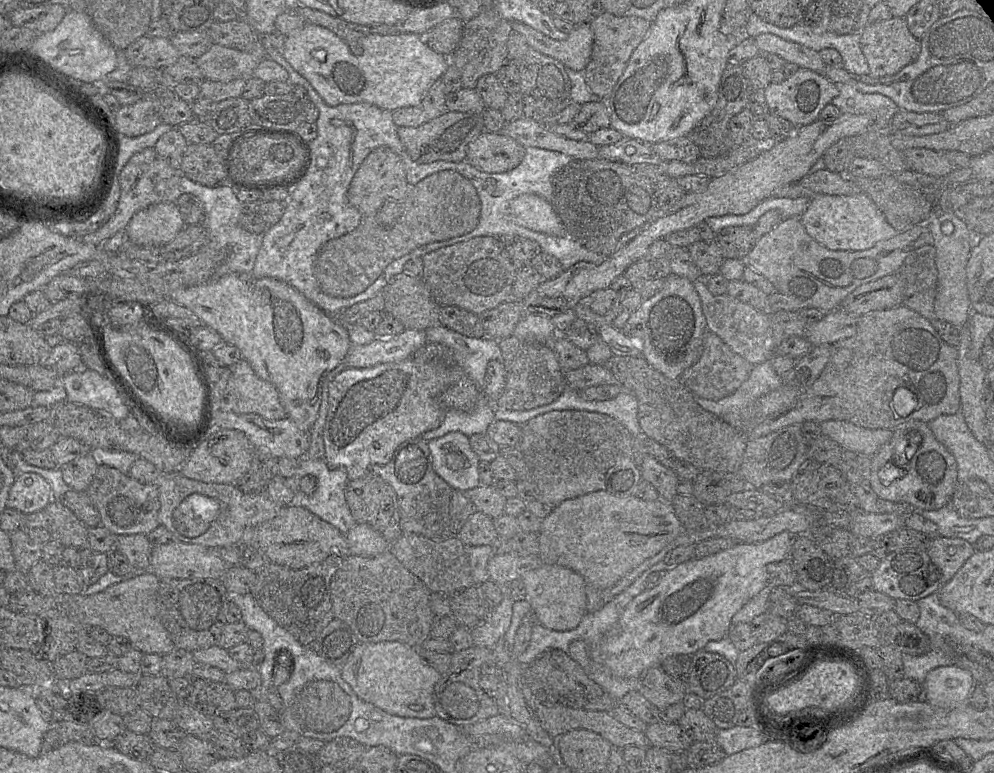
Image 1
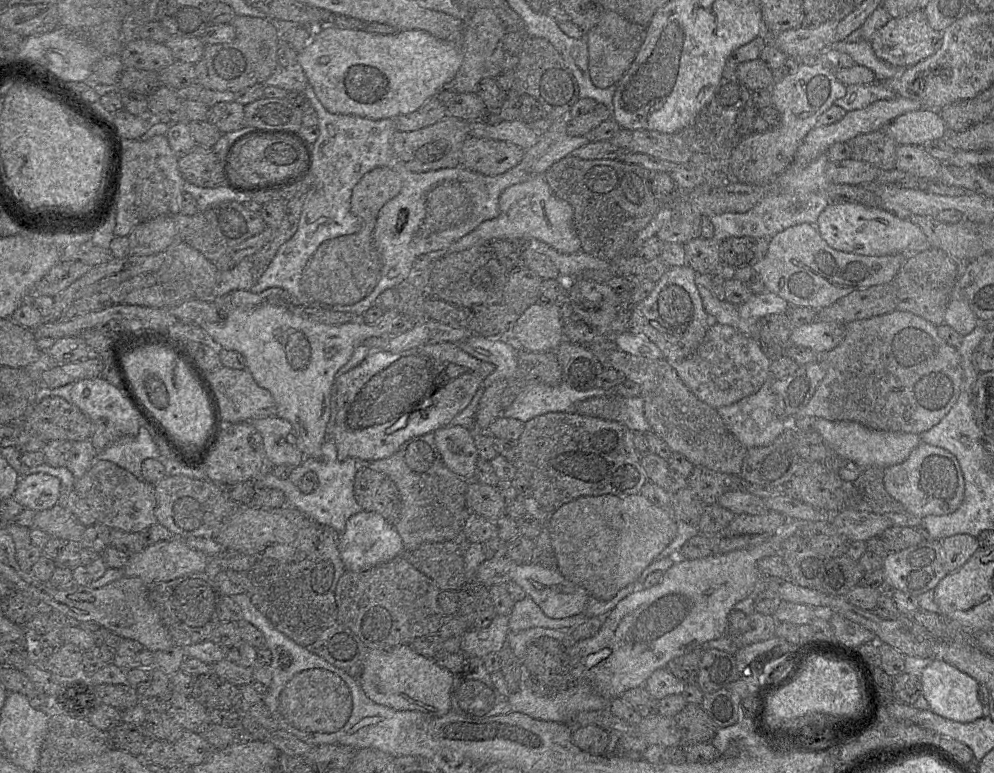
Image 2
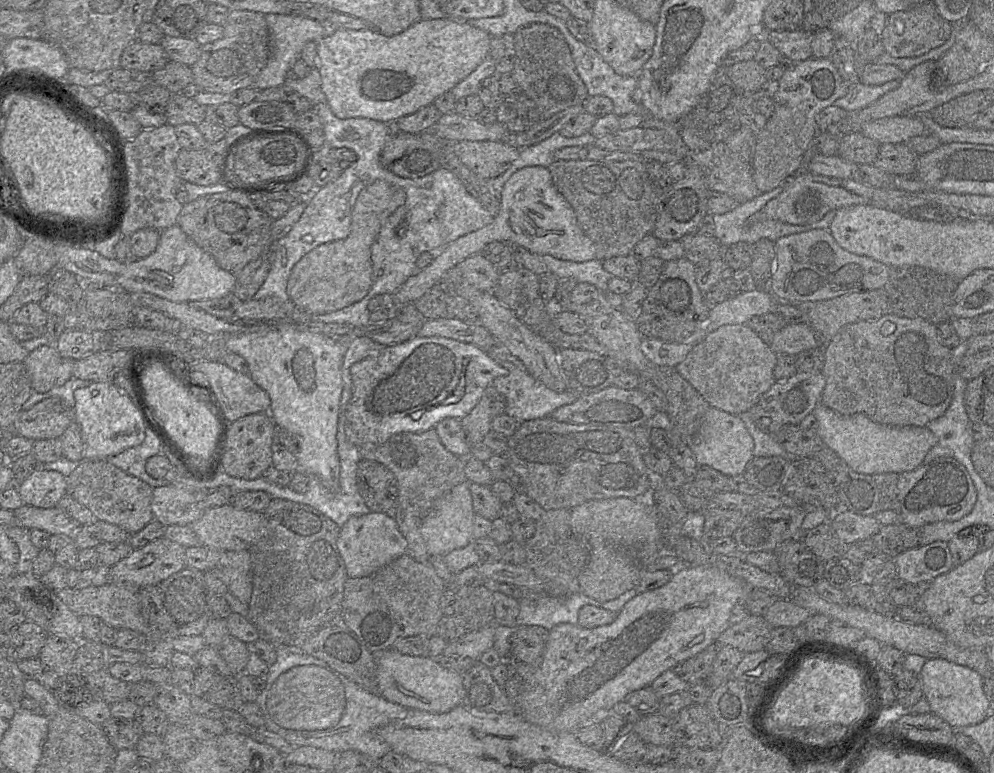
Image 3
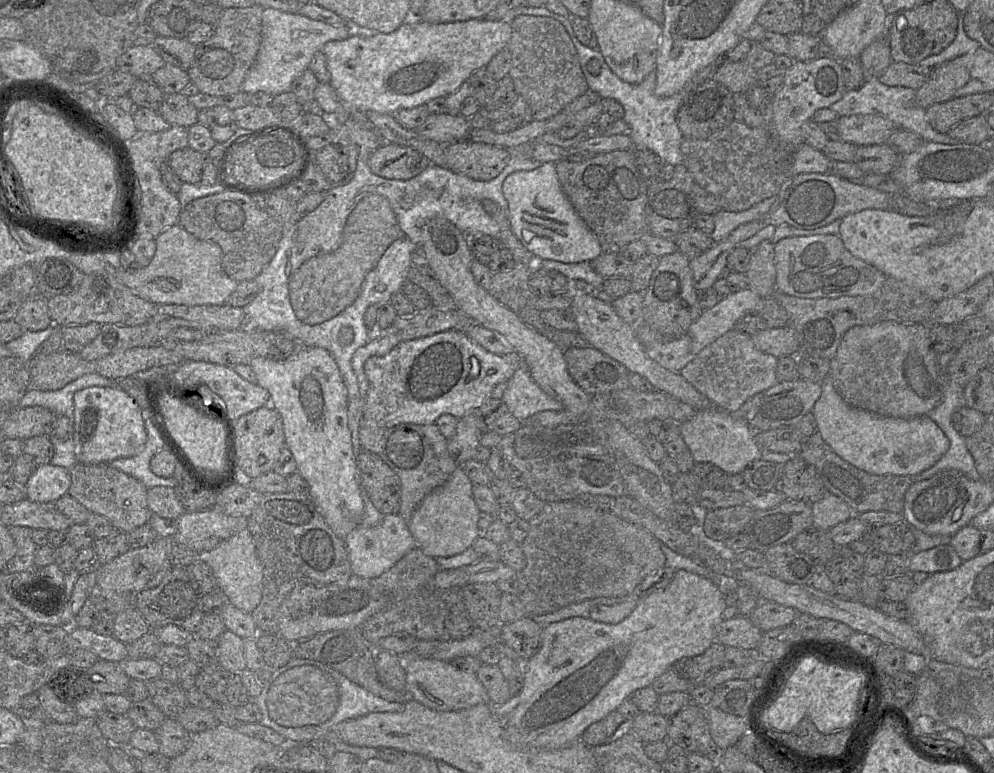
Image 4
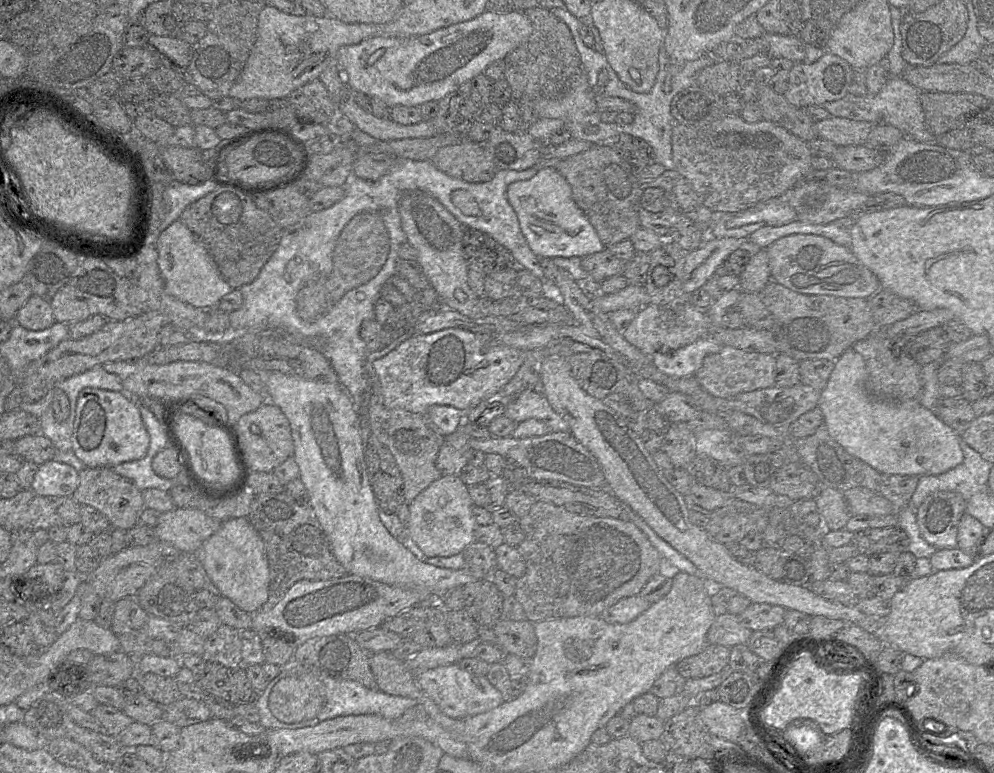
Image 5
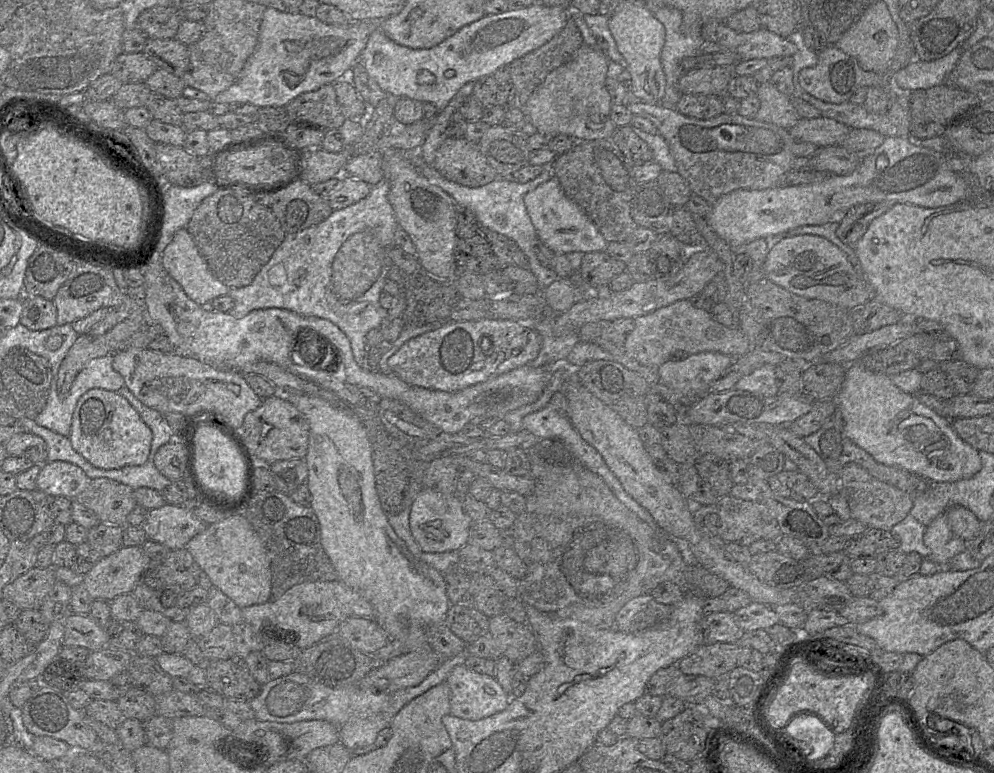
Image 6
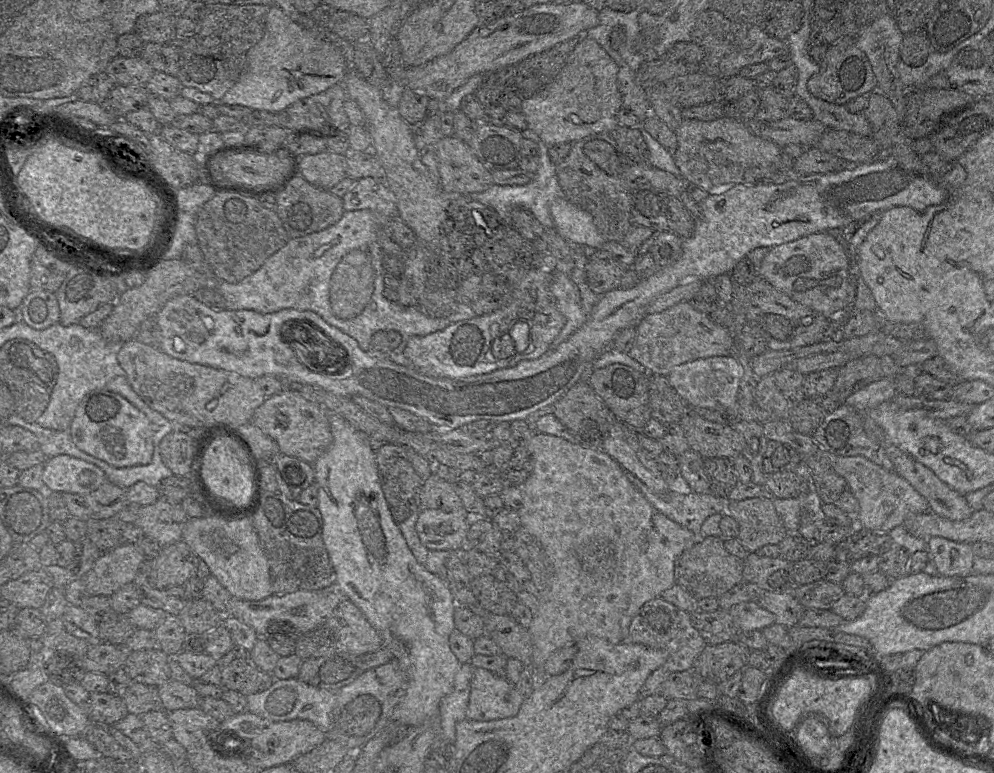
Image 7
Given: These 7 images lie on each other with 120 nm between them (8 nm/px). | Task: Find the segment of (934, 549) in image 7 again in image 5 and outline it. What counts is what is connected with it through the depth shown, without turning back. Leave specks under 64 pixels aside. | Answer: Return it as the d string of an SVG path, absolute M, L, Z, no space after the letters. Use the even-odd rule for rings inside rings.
M937 491L928 495L916 509L921 535L936 549L956 548L957 529L966 513L962 496L953 491Z

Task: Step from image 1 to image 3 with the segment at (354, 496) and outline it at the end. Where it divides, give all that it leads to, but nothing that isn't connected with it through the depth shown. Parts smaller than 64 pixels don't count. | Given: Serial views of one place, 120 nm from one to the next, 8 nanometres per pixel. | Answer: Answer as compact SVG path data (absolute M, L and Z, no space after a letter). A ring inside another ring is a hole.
M361 460L357 468L357 487L371 512L395 517L398 482L389 469L376 461Z

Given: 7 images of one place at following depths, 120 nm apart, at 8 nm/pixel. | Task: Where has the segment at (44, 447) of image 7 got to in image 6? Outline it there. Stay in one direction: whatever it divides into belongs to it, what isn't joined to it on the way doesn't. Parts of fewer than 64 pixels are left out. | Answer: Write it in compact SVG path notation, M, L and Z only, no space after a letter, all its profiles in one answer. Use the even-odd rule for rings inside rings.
M20 417L22 430L41 437L47 445L47 461L67 461L80 467L90 479L107 477L108 470L97 468L74 450L70 438L38 425L34 419Z

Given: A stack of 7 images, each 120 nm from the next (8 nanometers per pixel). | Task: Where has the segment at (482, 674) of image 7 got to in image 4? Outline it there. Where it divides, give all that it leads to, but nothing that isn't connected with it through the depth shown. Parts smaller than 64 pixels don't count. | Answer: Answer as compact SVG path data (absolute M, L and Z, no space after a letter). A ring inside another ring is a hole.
M416 655L398 656L402 657L406 673L406 691L412 695L413 701L439 712L458 711L477 704L488 703L486 690L476 674L459 670L450 661Z

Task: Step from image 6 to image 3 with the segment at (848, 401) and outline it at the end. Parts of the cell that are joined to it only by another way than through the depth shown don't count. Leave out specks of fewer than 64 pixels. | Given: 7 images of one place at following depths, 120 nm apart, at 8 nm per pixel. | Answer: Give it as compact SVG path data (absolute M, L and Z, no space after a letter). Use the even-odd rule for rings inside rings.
M820 402L813 414L818 421L817 433L823 444L837 453L853 471L860 474L901 474L914 470L923 464L928 451L937 443L937 437L927 426L883 425L862 413L842 415Z

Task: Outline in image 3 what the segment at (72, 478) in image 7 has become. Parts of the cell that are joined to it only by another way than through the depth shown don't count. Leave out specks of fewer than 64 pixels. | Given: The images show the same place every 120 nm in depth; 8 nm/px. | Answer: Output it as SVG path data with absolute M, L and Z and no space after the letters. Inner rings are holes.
M41 466L17 485L23 505L37 508L53 508L67 493L67 478Z

